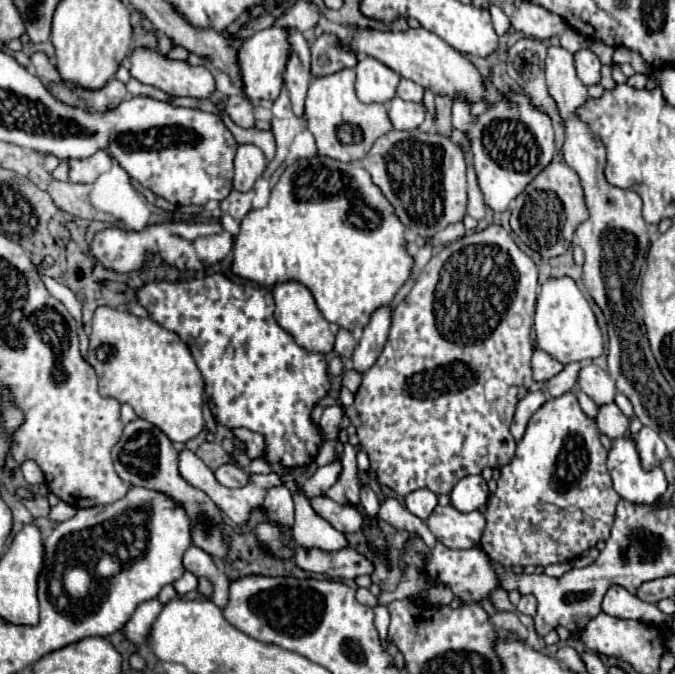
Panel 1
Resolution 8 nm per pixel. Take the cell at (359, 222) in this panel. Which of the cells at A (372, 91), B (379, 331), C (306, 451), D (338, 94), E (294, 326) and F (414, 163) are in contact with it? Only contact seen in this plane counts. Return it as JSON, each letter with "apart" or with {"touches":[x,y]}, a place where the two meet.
{"A":"apart","B":{"touches":[374,311]},"C":{"touches":[265,287]},"D":{"touches":[338,159]},"E":{"touches":[310,293]},"F":{"touches":[384,196]}}

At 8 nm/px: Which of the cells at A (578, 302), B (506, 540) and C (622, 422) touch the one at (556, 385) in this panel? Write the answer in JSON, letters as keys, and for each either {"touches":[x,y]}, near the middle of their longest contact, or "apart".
{"A":{"touches":[574,361]},"B":{"touches":[562,394]},"C":"apart"}

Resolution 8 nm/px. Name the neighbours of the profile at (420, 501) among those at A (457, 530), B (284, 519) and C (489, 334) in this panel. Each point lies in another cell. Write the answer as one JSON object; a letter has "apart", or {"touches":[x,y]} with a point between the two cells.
{"A":{"touches":[431,511]},"B":"apart","C":{"touches":[426,489]}}

